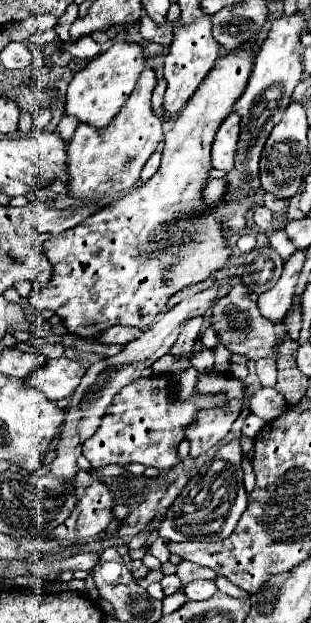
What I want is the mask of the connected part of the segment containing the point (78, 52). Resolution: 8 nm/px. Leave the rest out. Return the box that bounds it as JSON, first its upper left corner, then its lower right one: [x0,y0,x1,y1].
[65,36,103,60]

